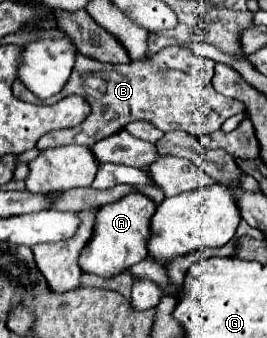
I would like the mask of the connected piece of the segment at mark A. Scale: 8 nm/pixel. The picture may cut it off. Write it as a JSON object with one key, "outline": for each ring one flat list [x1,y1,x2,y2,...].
{"outline":[[129,193,115,203,103,205,95,213,95,227,91,239,85,243,79,265,85,273,101,275,101,277,115,277,121,271,129,269,131,265,143,261,147,257,147,239,149,239,149,219,155,213,155,203,141,195]]}

